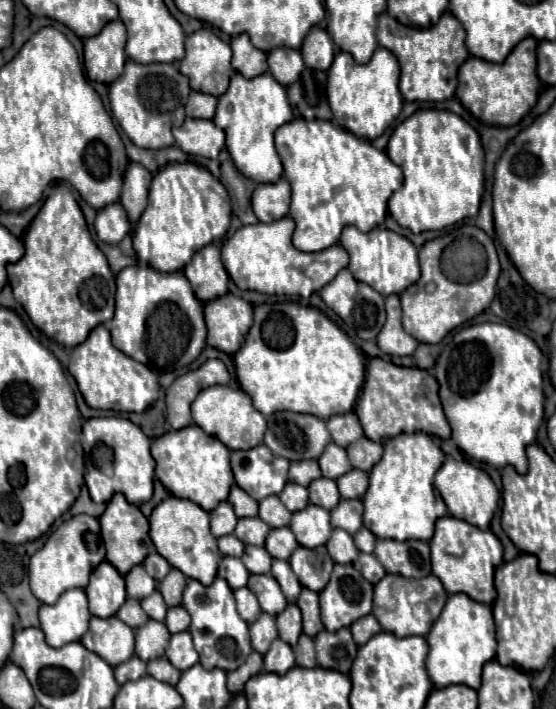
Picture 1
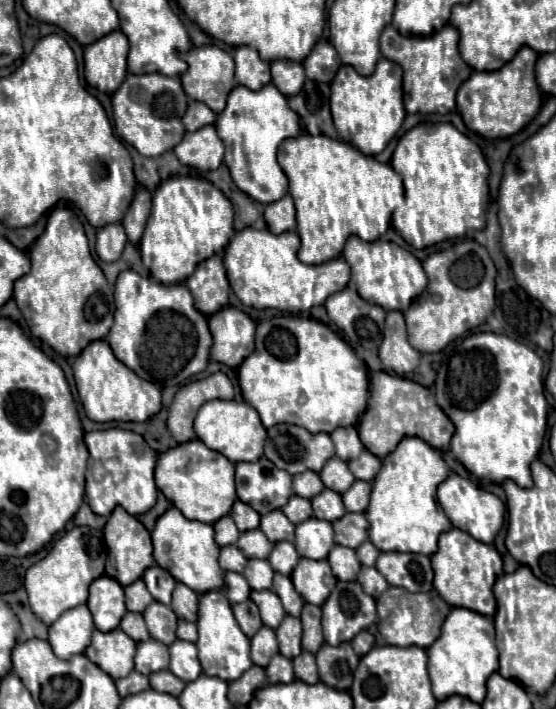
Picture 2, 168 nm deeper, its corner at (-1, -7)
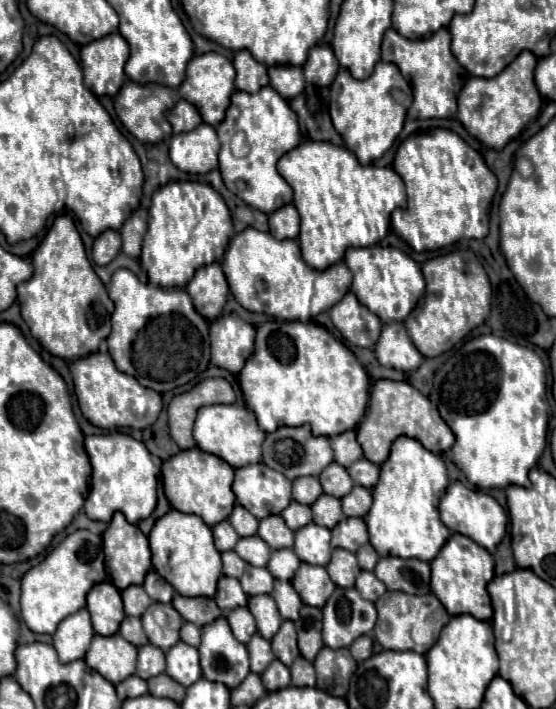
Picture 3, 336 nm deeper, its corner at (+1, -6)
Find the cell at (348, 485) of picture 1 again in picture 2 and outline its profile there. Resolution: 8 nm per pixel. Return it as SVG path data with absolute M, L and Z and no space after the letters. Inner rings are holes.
M355 480L353 488L343 494L343 502L347 512L365 512L369 506L369 496L371 496L371 484L363 480Z

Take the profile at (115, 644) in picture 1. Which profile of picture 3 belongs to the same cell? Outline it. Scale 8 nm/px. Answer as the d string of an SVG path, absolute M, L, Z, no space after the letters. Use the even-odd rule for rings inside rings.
M119 633L109 637L95 635L85 655L85 663L97 673L101 673L113 685L121 683L123 679L135 673L135 659L137 647L125 641Z

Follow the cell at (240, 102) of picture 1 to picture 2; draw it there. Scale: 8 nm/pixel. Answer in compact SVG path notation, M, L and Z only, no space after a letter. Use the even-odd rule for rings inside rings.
M267 84L253 92L249 88L233 88L227 98L227 108L215 122L217 134L225 144L225 164L239 190L261 204L271 204L287 194L287 176L277 164L277 150L285 138L301 134L299 116L289 108L287 98Z

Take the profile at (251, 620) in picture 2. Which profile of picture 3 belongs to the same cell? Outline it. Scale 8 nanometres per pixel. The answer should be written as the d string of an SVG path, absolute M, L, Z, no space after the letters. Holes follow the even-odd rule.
M237 607L235 611L229 611L229 613L227 613L227 621L229 621L229 625L231 625L233 635L235 635L241 643L247 643L247 641L253 637L253 633L257 631L255 619L253 619L253 615L251 615L251 611L249 611L247 607Z

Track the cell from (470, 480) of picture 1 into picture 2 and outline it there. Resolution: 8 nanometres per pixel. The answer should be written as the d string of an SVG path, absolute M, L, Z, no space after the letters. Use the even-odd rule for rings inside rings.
M451 474L449 480L445 480L445 484L441 484L441 488L437 488L437 500L455 528L471 534L477 542L493 544L493 540L505 520L505 504L495 494L479 488L469 478Z

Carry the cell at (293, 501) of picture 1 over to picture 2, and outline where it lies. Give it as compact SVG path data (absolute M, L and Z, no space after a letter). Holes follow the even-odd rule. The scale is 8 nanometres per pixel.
M291 496L289 498L289 504L285 504L285 508L281 508L283 514L293 522L293 524L299 524L307 518L313 516L313 510L311 510L311 502L301 498L301 496Z

